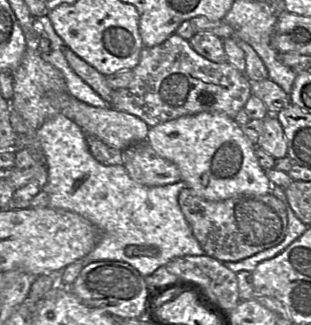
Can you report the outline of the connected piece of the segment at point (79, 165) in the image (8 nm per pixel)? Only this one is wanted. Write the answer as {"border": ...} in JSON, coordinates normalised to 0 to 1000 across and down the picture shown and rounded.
{"border":[[[180,348],[174,357],[151,366],[138,385],[119,400],[122,434],[135,468],[148,486],[148,511],[154,520],[154,554],[148,569],[138,575],[141,591],[154,594],[161,603],[158,637],[206,643],[215,649],[241,652],[264,668],[286,677],[296,689],[302,689],[325,717],[325,735],[312,748],[312,754],[264,797],[248,800],[241,806],[267,809],[267,822],[299,803],[318,800],[363,800],[363,803],[392,803],[428,825],[434,825],[450,846],[460,852],[482,846],[514,818],[531,818],[550,797],[563,791],[582,791],[595,785],[621,785],[621,788],[646,788],[662,785],[659,772],[646,763],[633,735],[627,732],[614,698],[598,680],[592,658],[582,649],[582,640],[572,625],[572,600],[576,591],[605,572],[605,566],[592,557],[576,557],[553,566],[521,569],[521,572],[469,572],[431,557],[408,532],[399,508],[331,508],[318,502],[289,471],[283,446],[273,434],[270,406],[264,397],[228,366],[215,363],[196,348]]]}

